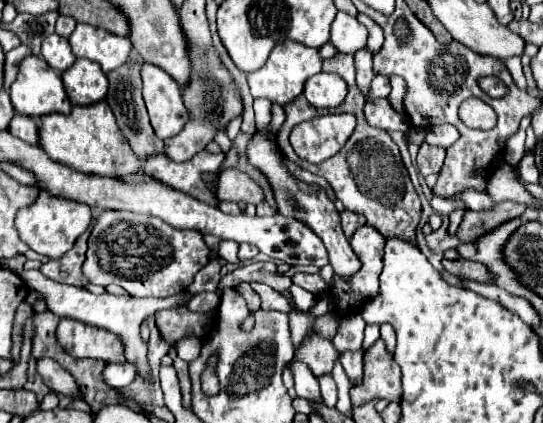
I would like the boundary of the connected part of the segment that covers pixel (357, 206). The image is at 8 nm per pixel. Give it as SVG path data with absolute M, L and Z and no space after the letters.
M336 54L330 60L324 60L322 66L324 72L334 72L338 76L342 76L348 84L348 96L346 100L336 108L336 112L348 112L354 114L358 124L354 134L350 136L350 140L346 142L346 146L332 158L328 158L326 162L320 164L310 164L304 162L302 158L296 156L296 152L292 150L288 136L292 132L292 128L304 120L310 120L315 116L319 116L319 110L314 108L303 94L295 100L284 106L286 112L286 122L282 124L280 132L278 132L278 146L284 152L284 156L292 162L296 162L298 166L302 166L304 170L310 170L312 174L320 174L324 176L330 186L336 192L336 198L352 212L366 216L368 224L374 226L384 238L404 238L406 242L412 242L416 246L416 228L420 222L420 214L422 214L422 206L420 206L420 198L412 186L412 180L404 168L402 156L398 146L394 144L394 140L388 136L388 132L380 130L380 128L372 128L366 118L364 118L364 94L360 92L358 84L356 84L356 66L354 66L354 56L352 54Z

